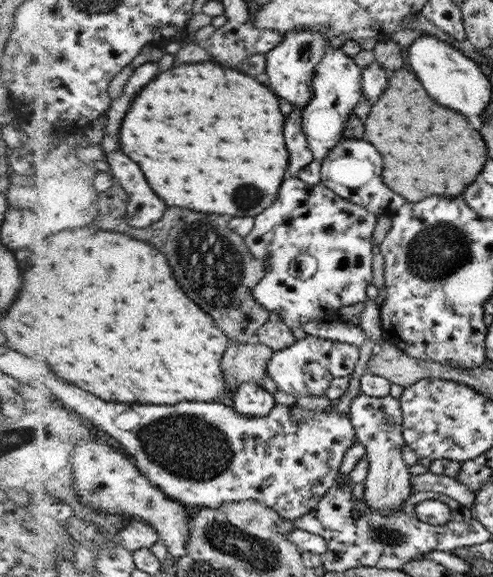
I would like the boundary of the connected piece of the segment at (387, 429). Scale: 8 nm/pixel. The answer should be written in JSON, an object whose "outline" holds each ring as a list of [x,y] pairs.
{"outline":[[[359,394],[351,401],[348,413],[350,422],[357,433],[357,441],[365,445],[369,471],[364,485],[363,498],[375,511],[390,515],[402,508],[404,501],[411,495],[412,474],[409,466],[401,458],[401,449],[406,445],[402,436],[402,409],[397,399],[386,396],[381,398]]]}

